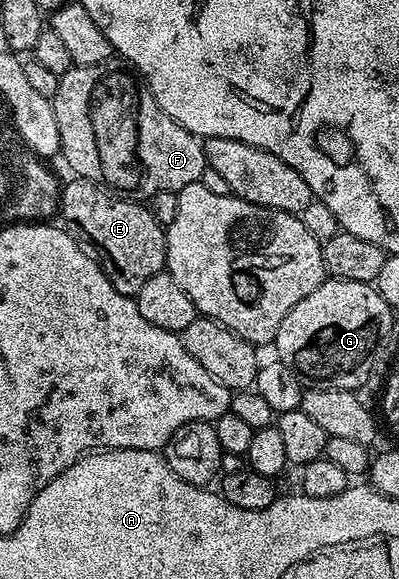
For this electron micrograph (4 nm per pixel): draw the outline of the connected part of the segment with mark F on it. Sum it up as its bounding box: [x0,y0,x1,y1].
[108,80,207,199]

